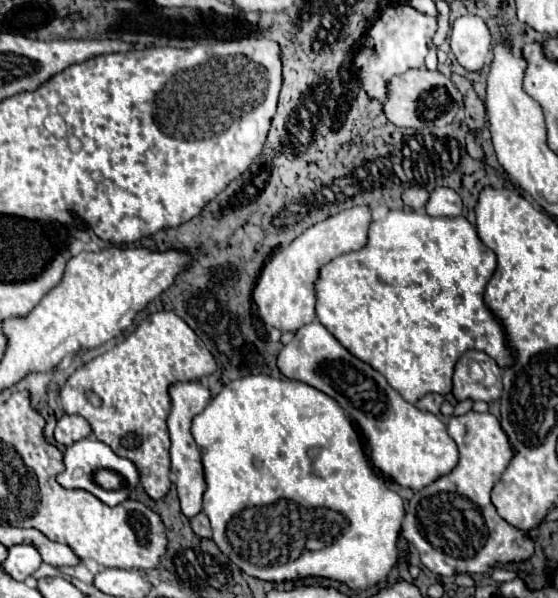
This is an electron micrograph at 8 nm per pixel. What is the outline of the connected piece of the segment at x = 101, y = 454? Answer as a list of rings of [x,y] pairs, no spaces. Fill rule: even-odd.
[[[87,437],[85,441],[77,441],[75,445],[67,447],[63,455],[65,455],[65,471],[57,475],[57,481],[59,481],[63,487],[67,487],[67,489],[77,489],[77,487],[79,487],[79,489],[89,491],[89,493],[93,493],[97,499],[101,499],[101,501],[103,501],[105,505],[109,505],[109,507],[115,507],[115,505],[123,503],[123,501],[131,495],[131,491],[139,485],[139,471],[137,471],[135,463],[129,461],[129,459],[123,459],[123,457],[115,455],[115,453],[111,451],[111,447],[107,447],[105,443],[97,441],[95,437]],[[99,469],[109,469],[109,471],[119,473],[119,477],[121,477],[121,487],[119,487],[117,491],[107,491],[107,489],[103,489],[103,487],[95,481],[95,473],[97,473]]]

